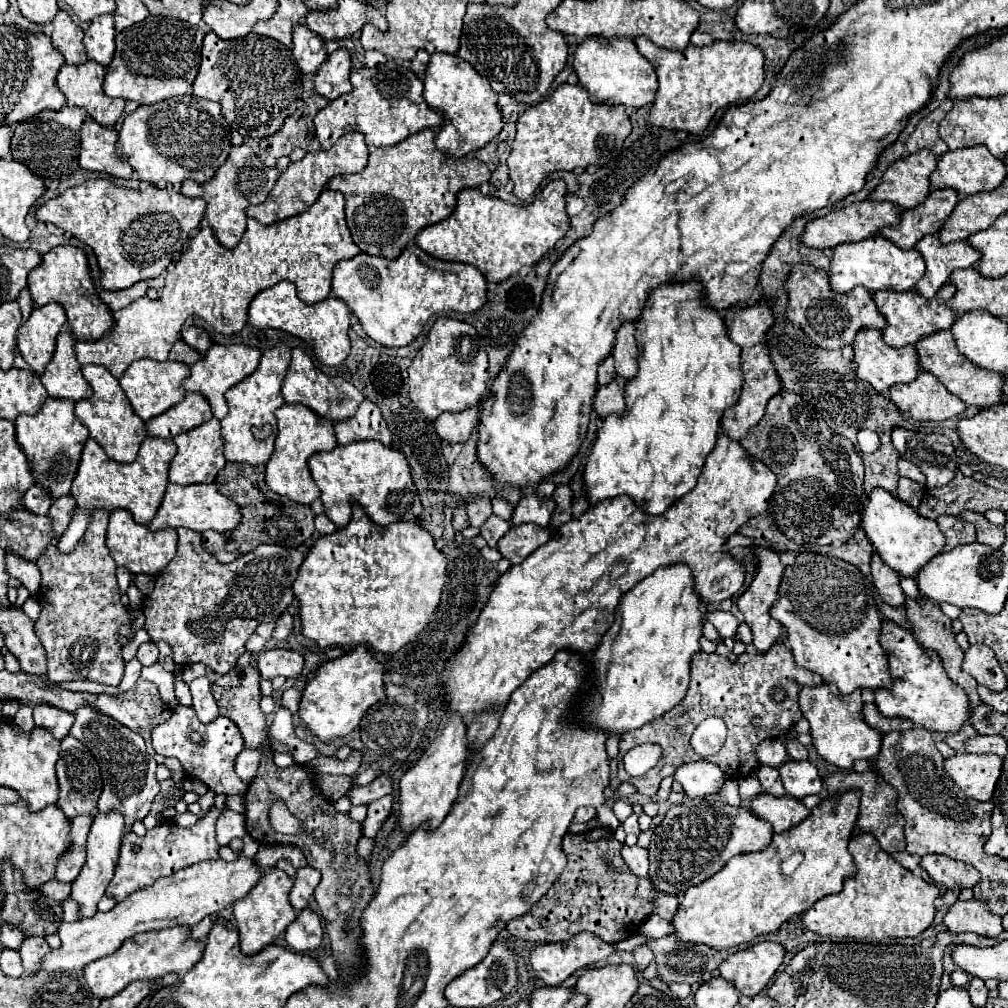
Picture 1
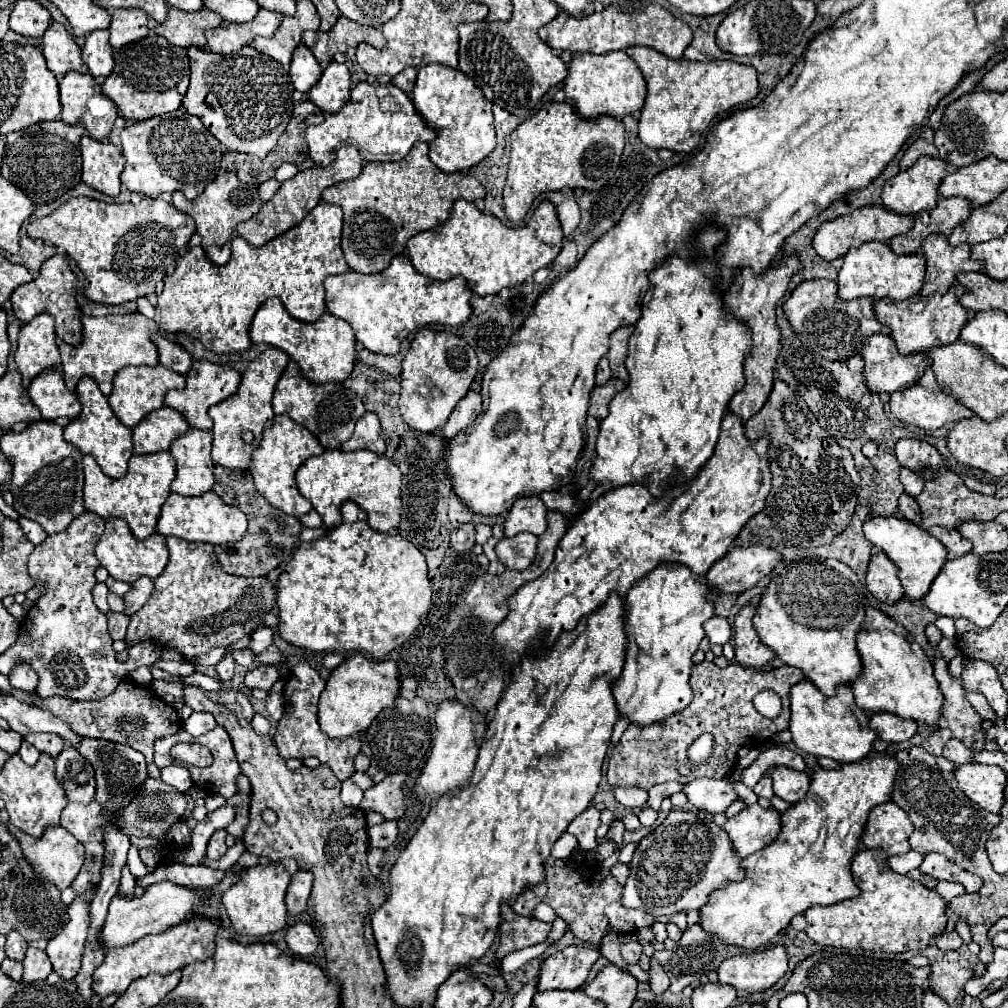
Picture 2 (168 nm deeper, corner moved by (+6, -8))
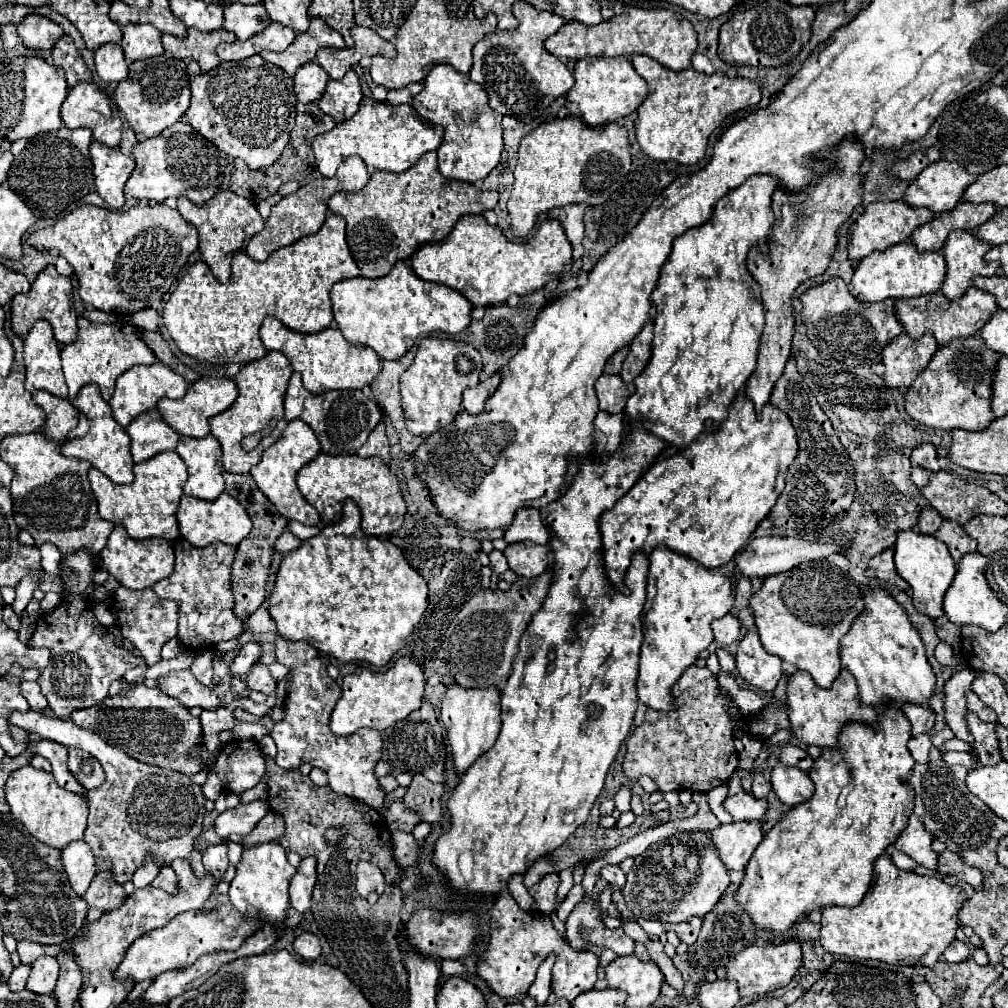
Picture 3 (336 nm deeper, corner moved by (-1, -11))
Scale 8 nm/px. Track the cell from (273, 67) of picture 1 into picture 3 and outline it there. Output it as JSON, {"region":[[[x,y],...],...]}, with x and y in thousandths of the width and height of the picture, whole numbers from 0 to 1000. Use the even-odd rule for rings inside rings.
{"region":[[[250,56],[236,63],[220,62],[202,73],[196,62],[187,62],[187,77],[190,99],[183,115],[194,131],[220,151],[240,157],[250,169],[270,165],[278,157],[292,127],[294,113],[290,77],[280,67],[264,63],[260,56]]]}

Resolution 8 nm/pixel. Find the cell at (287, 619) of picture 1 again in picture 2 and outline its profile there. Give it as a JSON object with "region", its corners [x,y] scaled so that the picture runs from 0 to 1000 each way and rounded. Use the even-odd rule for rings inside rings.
{"region":[[[259,622],[259,624],[255,624],[251,630],[249,630],[249,640],[247,640],[247,644],[253,648],[253,650],[257,650],[259,646],[263,646],[267,640],[271,640],[271,624],[269,622]]]}

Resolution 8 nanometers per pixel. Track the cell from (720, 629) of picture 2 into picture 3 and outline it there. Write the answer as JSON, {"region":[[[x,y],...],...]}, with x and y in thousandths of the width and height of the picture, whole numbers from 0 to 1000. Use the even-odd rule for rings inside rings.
{"region":[[[720,609],[718,613],[706,617],[706,625],[708,625],[708,635],[714,641],[724,641],[734,633],[734,615],[728,613],[726,609]]]}

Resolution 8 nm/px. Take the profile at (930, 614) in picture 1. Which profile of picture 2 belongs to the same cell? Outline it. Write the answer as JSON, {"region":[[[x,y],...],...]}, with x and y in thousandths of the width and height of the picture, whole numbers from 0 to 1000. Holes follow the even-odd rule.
{"region":[[[926,642],[928,648],[928,674],[932,676],[932,682],[938,689],[936,699],[936,713],[939,715],[939,721],[945,725],[945,729],[955,735],[965,745],[975,745],[975,725],[973,725],[973,711],[967,707],[967,703],[957,693],[955,674],[945,672],[939,664],[939,658],[936,650]]]}

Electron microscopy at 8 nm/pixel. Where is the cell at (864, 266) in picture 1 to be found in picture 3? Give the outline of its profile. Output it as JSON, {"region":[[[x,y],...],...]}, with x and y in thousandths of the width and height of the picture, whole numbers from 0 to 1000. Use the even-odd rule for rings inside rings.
{"region":[[[895,240],[877,250],[861,252],[849,266],[845,276],[845,292],[855,300],[873,300],[879,296],[905,296],[931,290],[937,282],[938,258],[935,250],[911,250],[907,242]]]}

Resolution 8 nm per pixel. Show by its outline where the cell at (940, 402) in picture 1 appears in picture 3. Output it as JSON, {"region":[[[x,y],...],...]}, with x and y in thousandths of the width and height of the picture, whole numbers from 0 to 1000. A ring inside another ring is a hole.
{"region":[[[958,333],[958,335],[946,335],[942,341],[933,343],[931,349],[925,353],[923,361],[919,363],[917,369],[907,377],[907,381],[899,389],[899,409],[913,421],[931,425],[931,427],[974,427],[978,421],[988,417],[984,405],[982,405],[982,393],[984,393],[984,379],[986,379],[986,369],[988,361],[994,351],[978,345],[976,337],[972,333]]]}

